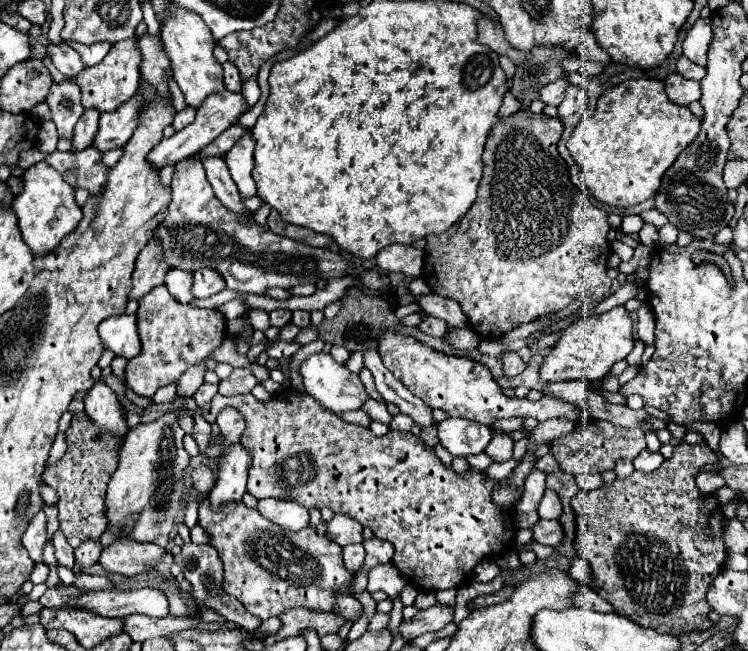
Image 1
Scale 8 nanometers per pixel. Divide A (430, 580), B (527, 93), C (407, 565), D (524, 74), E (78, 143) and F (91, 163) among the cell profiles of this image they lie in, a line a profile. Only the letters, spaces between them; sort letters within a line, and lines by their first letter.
A C
B D
E
F

